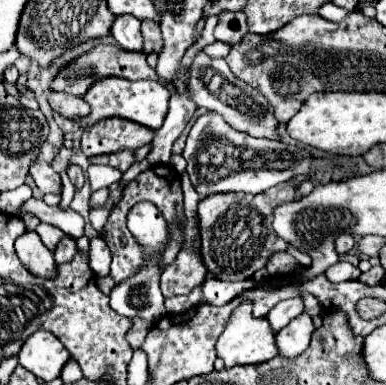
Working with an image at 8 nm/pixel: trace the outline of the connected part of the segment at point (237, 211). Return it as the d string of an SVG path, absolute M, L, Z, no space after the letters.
M289 182L277 184L261 194L227 192L211 194L199 202L199 230L201 230L201 254L209 272L219 280L245 280L263 268L269 256L277 250L285 250L287 244L273 236L271 220L273 208L285 200L295 200L295 188Z

